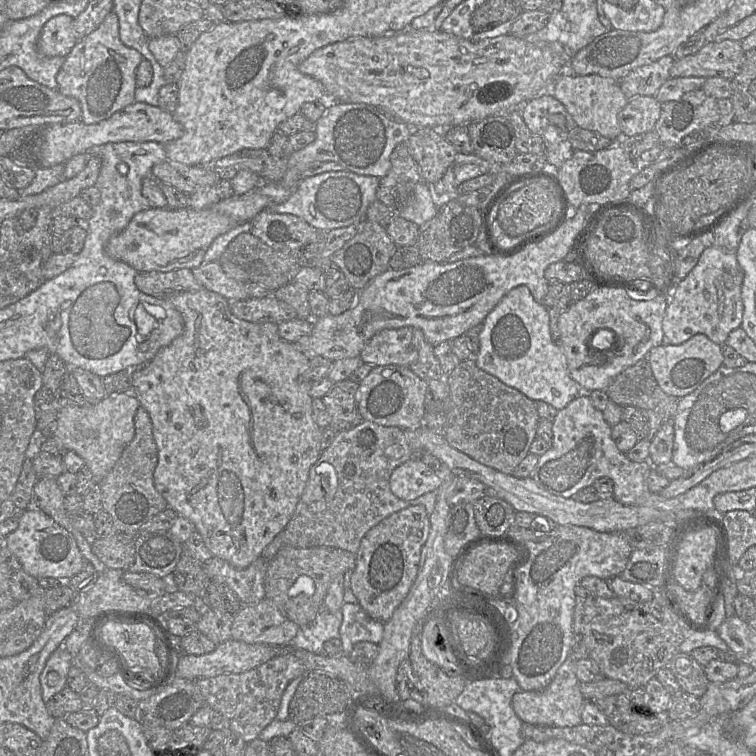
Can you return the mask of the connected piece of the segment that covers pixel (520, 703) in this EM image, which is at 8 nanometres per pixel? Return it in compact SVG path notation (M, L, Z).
M567 658L558 668L551 683L538 691L519 691L512 697L512 708L524 724L550 727L574 727L582 723L581 713L585 703L576 676L576 661Z

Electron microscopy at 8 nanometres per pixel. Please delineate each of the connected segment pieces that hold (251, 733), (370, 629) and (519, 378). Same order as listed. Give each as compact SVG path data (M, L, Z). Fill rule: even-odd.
M280 653L251 670L197 679L195 682L203 697L203 705L221 713L227 720L227 732L239 735L248 743L258 738L260 732L276 718L289 682L305 673L306 667L300 659L292 653Z
M359 604L342 605L342 623L339 629L342 654L348 656L358 642L379 644L383 638L384 623L372 619Z
M520 285L507 293L486 316L482 326L479 351L473 358L483 371L527 398L543 401L558 411L585 393L570 376L562 349L551 339L548 311L534 299L527 286Z

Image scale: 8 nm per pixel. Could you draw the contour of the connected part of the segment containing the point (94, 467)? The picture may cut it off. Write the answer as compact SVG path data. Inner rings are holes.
M131 392L107 394L97 403L83 405L63 400L52 435L62 442L66 450L75 451L84 459L95 482L99 484L112 470L124 448L133 440L134 416L139 406L139 400Z

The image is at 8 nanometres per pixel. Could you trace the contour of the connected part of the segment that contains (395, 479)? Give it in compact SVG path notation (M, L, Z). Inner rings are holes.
M410 458L396 467L389 480L392 493L406 501L436 491L442 484L442 474L418 458Z

